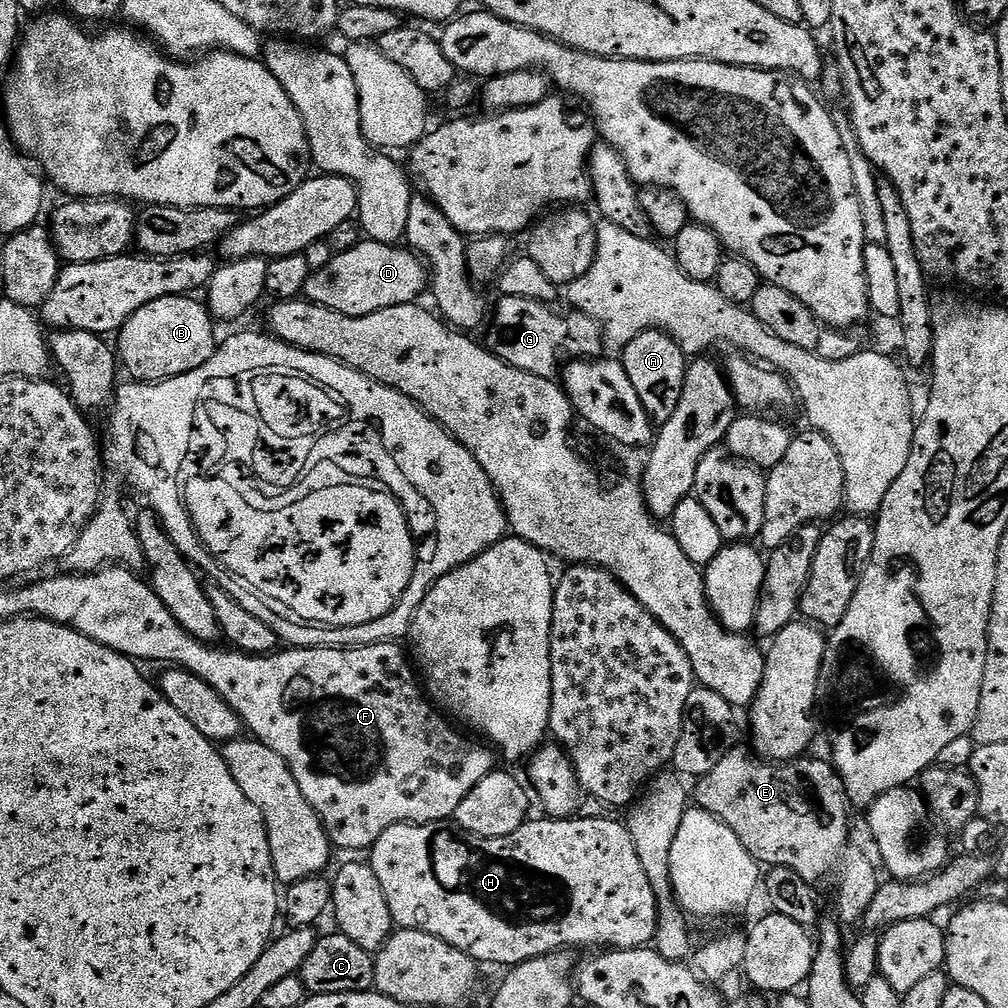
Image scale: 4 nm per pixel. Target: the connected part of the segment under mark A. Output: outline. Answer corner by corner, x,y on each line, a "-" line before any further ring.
656,328
646,330
634,338
622,349
622,363
626,374
630,374
630,382
634,382
634,390
638,398
642,398
642,406
646,406
646,414
657,425
665,424
682,399
682,386
686,382
686,370
689,357
674,342
667,332
659,332

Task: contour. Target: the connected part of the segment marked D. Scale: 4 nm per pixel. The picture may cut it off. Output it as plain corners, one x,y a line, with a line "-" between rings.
367,238
361,241
345,252
337,251
326,266
313,270
304,287
303,299
338,314
365,316
378,314
378,310
390,310
390,306
417,303
419,296
429,291
430,269
411,248

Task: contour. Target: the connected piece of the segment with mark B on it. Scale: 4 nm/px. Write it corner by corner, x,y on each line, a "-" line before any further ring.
171,296
170,298
155,299
149,305
142,307
127,320
118,333
116,342
121,363
134,368
133,379
141,383
156,383
177,377
178,374
189,373
205,365
213,357
218,347
216,340
216,326
211,312
203,301
196,301
192,296

